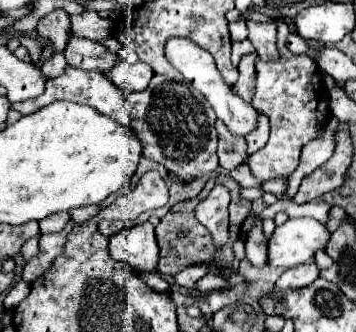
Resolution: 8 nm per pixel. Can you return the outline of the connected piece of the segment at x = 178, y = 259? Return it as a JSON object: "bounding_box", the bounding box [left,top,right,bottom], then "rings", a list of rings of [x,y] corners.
{"bounding_box":[156,199,234,275],"rings":[[[192,199],[188,201],[188,209],[180,209],[180,205],[174,205],[158,223],[156,227],[156,239],[158,239],[158,247],[160,247],[160,261],[158,261],[158,271],[164,275],[174,275],[178,271],[182,271],[184,267],[192,267],[192,265],[200,265],[200,263],[214,263],[214,267],[222,273],[226,267],[230,267],[234,263],[234,259],[230,259],[228,263],[222,263],[218,259],[218,251],[212,243],[212,235],[210,231],[196,219],[196,209],[198,201]]]}

